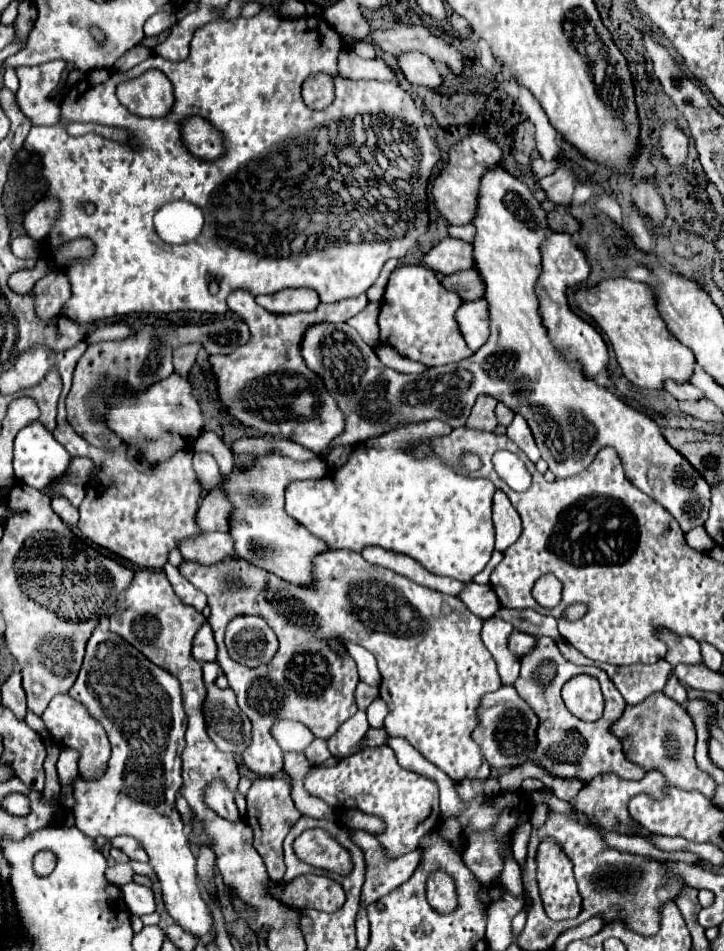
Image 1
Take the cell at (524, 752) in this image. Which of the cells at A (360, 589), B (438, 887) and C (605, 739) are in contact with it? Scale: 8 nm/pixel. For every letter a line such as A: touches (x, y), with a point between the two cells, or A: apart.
A: touches (477, 722)
B: apart
C: touches (536, 716)

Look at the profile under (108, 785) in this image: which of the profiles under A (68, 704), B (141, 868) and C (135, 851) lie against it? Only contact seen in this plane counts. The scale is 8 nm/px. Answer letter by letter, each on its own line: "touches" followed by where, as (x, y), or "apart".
A: touches (104, 730)
B: touches (154, 872)
C: touches (136, 840)

